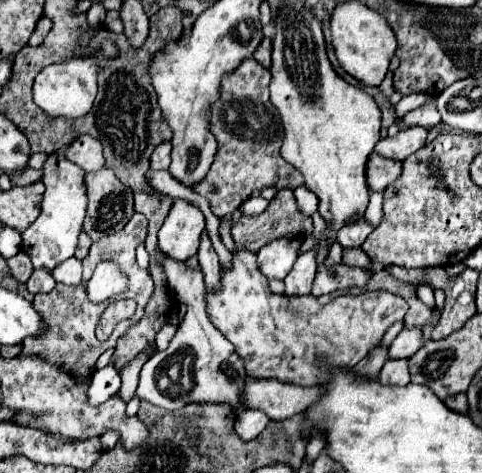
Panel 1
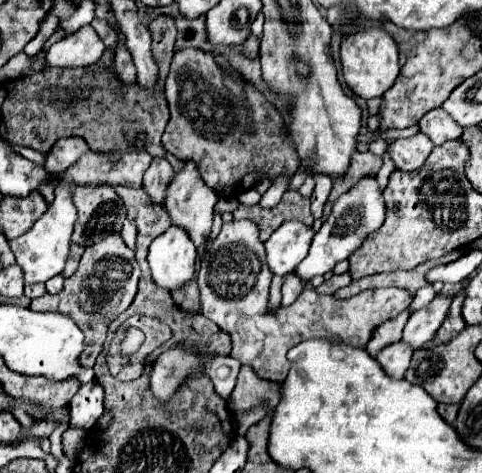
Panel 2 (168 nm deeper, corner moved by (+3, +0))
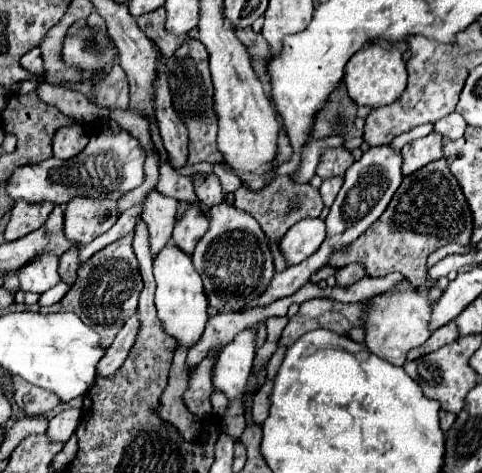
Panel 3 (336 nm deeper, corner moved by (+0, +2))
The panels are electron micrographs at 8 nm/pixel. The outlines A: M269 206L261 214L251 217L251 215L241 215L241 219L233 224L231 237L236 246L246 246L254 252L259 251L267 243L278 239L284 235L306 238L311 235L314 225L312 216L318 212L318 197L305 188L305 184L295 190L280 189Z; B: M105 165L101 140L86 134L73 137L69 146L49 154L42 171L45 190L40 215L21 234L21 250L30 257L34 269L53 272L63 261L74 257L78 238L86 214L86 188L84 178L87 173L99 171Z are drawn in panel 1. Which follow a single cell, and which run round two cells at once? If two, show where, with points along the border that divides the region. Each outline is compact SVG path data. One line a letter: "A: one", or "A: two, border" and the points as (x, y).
A: two, border (294, 190), (293, 194), (297, 207), (304, 214), (311, 216)
B: two, border (67, 146), (63, 151), (64, 156), (86, 173)

